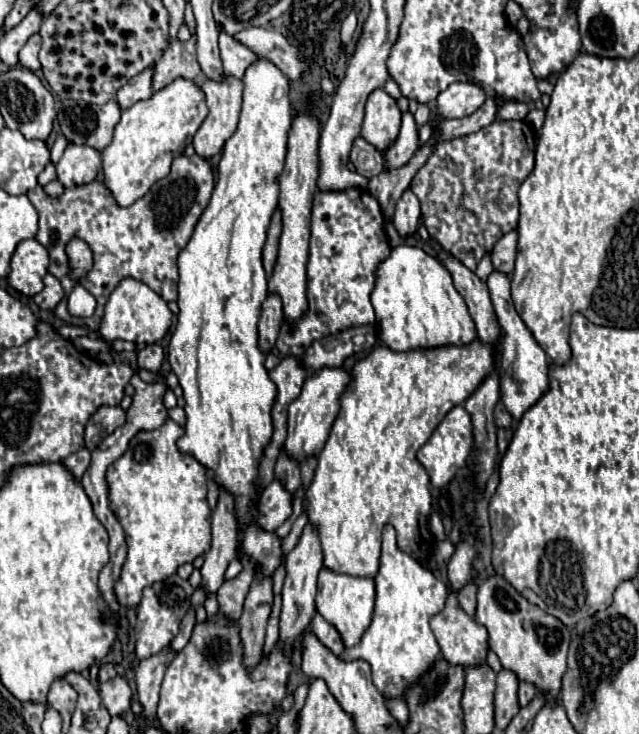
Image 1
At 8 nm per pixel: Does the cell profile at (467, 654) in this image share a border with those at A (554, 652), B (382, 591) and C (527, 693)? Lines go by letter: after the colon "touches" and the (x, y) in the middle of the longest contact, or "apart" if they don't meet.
A: touches (484, 627)
B: touches (430, 626)
C: apart

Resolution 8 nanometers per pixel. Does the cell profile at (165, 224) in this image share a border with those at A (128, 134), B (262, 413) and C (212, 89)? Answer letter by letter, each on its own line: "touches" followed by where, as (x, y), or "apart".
A: touches (145, 193)
B: touches (192, 232)
C: touches (202, 157)

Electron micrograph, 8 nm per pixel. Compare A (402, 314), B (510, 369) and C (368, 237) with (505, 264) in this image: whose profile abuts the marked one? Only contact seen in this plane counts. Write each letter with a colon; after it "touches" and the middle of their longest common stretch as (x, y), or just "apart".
A: apart
B: touches (501, 271)
C: apart

